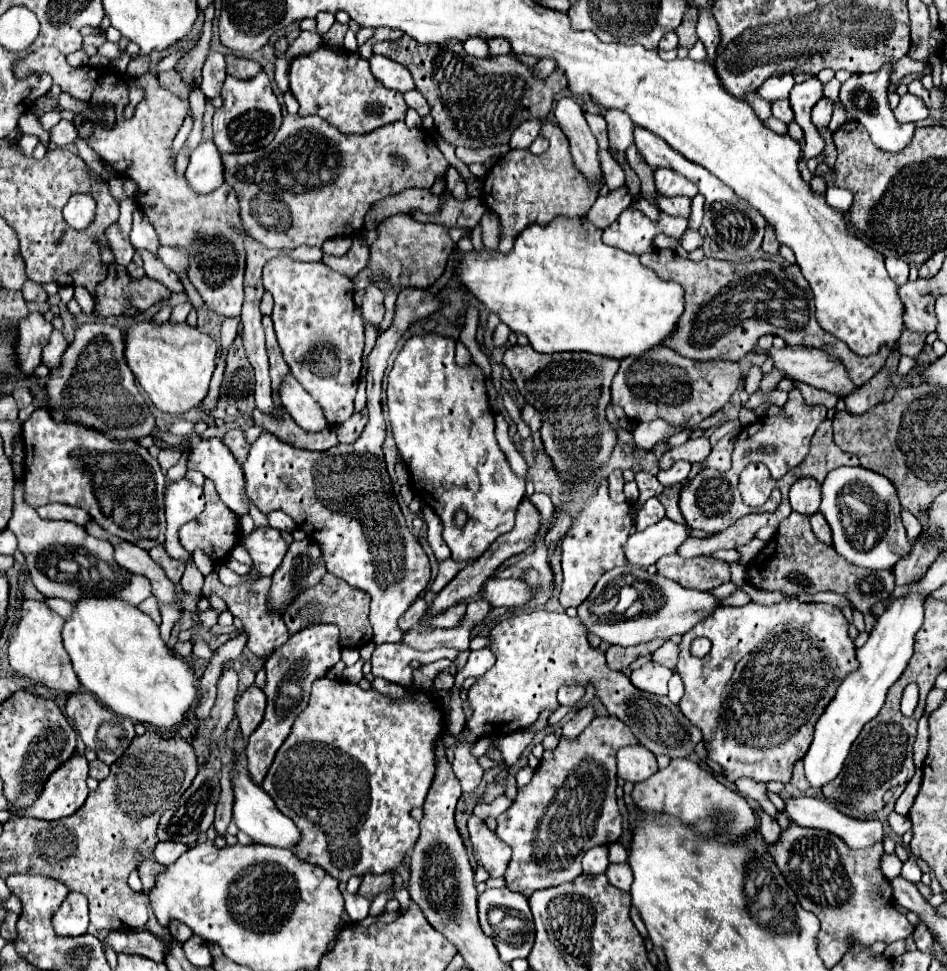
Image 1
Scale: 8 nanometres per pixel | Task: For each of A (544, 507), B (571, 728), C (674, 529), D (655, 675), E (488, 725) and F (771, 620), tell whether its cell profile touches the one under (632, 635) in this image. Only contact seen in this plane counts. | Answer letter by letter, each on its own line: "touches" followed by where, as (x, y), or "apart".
A: apart
B: apart
C: touches (636, 565)
D: apart
E: touches (582, 624)
F: touches (701, 620)

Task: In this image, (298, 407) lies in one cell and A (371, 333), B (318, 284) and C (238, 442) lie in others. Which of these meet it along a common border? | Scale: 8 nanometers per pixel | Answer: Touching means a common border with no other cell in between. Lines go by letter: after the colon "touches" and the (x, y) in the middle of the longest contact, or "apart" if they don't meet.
A: apart
B: touches (311, 396)
C: apart

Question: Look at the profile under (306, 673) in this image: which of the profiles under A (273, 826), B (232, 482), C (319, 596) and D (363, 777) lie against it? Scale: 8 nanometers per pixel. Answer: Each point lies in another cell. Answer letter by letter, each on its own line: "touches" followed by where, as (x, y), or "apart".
A: touches (247, 765)
B: apart
C: touches (322, 623)
D: touches (291, 728)

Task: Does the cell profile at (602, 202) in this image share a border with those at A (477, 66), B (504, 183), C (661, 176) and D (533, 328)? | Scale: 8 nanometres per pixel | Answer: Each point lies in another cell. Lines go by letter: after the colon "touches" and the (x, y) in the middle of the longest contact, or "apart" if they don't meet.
A: apart
B: touches (591, 204)
C: apart
D: touches (593, 222)

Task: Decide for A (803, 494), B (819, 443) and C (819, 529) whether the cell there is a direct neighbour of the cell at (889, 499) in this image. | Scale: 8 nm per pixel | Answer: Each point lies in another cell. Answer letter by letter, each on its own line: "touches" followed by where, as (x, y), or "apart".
A: touches (820, 496)
B: touches (838, 467)
C: touches (828, 524)

